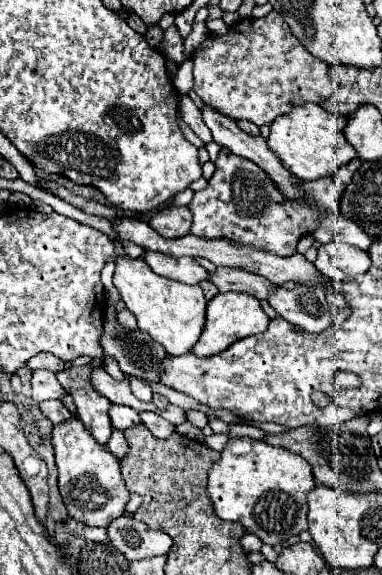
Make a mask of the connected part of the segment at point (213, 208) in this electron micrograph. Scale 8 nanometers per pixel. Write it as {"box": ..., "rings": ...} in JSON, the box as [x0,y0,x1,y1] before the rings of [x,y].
{"box":[189,148,343,256],"rings":[[[221,148],[219,158],[215,162],[215,174],[209,180],[207,188],[201,192],[195,192],[189,210],[193,214],[193,226],[191,234],[205,236],[205,238],[229,238],[241,244],[249,244],[253,248],[275,252],[279,256],[291,256],[295,254],[295,246],[301,236],[307,236],[317,228],[317,212],[319,208],[337,210],[339,208],[339,196],[343,192],[343,186],[335,182],[333,176],[307,182],[305,190],[311,196],[313,206],[307,204],[295,204],[283,200],[271,178],[251,160],[245,160],[241,156],[231,154],[227,148]]]}

